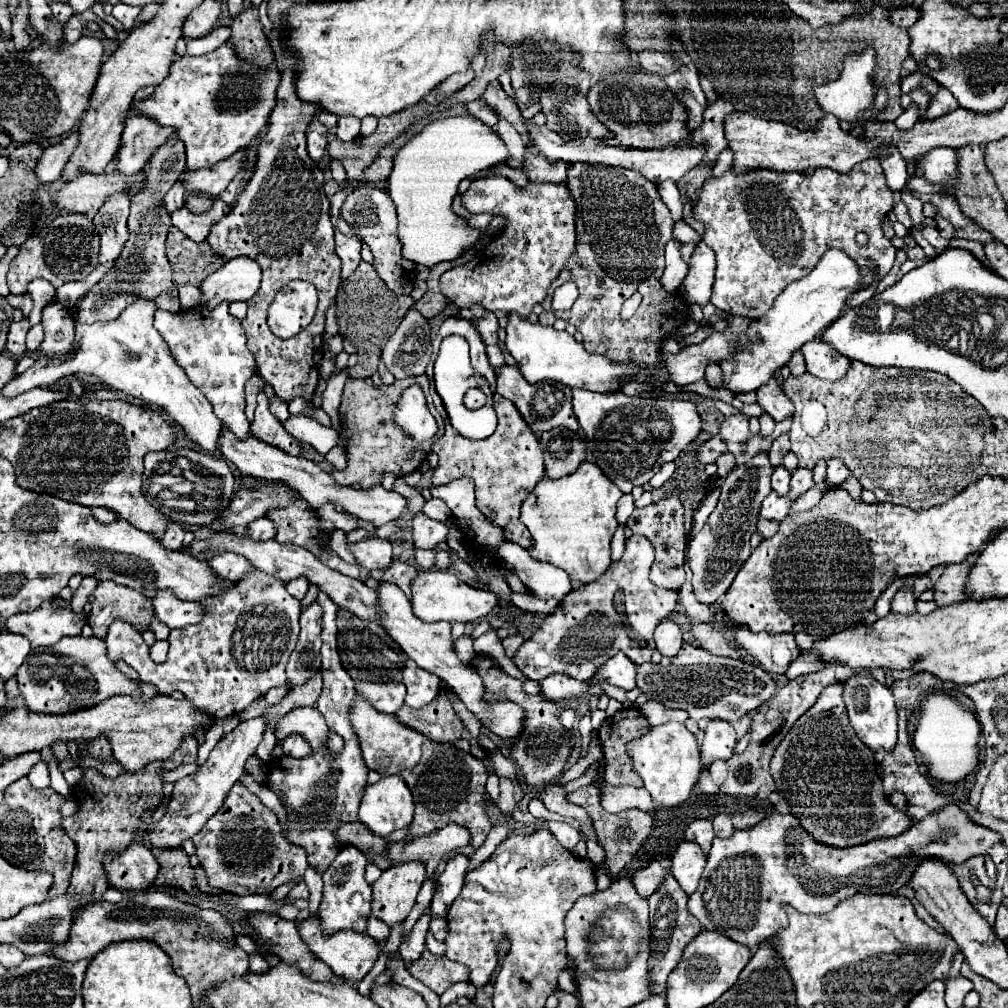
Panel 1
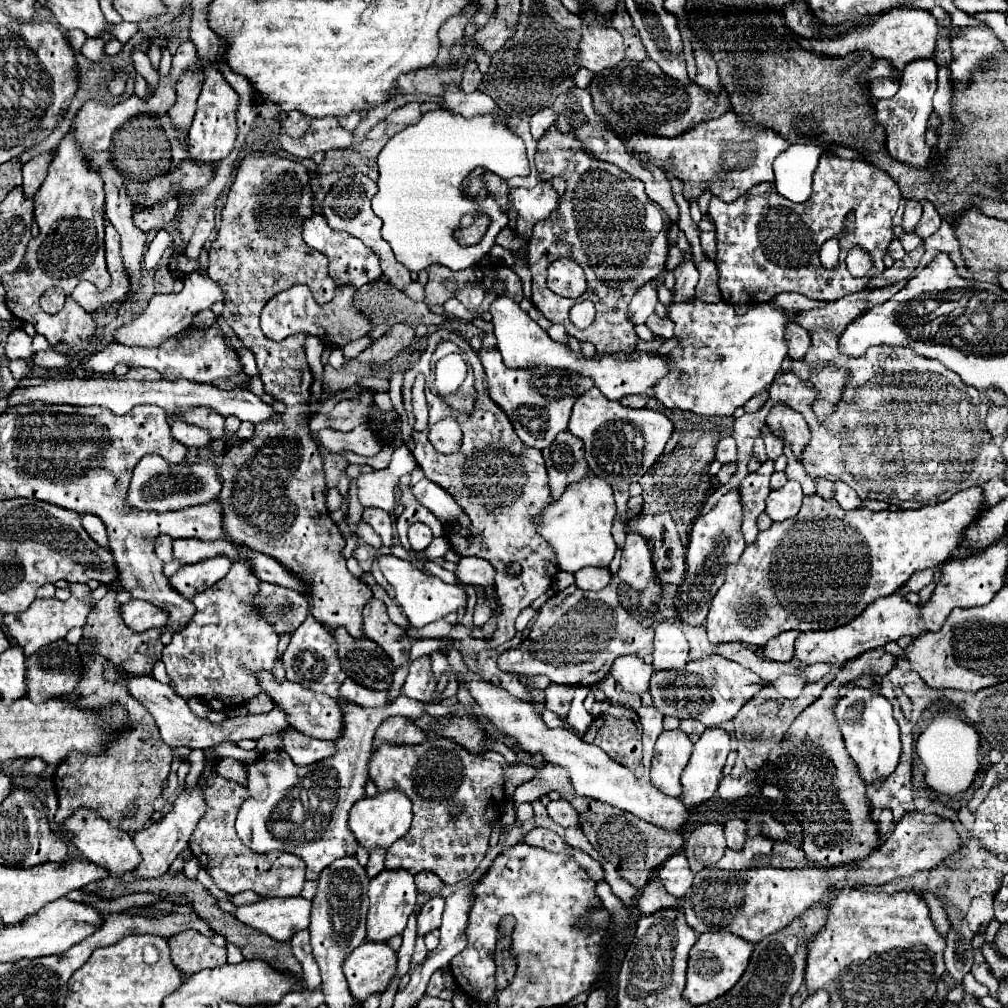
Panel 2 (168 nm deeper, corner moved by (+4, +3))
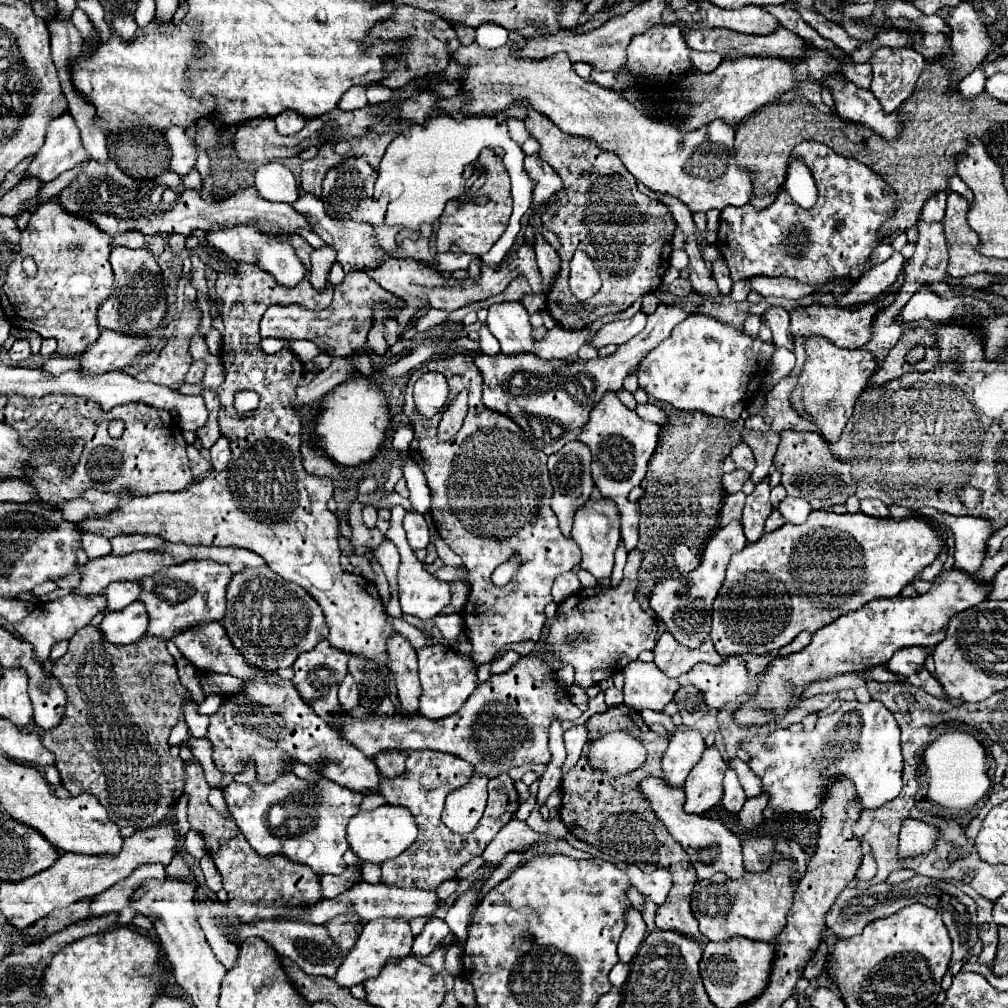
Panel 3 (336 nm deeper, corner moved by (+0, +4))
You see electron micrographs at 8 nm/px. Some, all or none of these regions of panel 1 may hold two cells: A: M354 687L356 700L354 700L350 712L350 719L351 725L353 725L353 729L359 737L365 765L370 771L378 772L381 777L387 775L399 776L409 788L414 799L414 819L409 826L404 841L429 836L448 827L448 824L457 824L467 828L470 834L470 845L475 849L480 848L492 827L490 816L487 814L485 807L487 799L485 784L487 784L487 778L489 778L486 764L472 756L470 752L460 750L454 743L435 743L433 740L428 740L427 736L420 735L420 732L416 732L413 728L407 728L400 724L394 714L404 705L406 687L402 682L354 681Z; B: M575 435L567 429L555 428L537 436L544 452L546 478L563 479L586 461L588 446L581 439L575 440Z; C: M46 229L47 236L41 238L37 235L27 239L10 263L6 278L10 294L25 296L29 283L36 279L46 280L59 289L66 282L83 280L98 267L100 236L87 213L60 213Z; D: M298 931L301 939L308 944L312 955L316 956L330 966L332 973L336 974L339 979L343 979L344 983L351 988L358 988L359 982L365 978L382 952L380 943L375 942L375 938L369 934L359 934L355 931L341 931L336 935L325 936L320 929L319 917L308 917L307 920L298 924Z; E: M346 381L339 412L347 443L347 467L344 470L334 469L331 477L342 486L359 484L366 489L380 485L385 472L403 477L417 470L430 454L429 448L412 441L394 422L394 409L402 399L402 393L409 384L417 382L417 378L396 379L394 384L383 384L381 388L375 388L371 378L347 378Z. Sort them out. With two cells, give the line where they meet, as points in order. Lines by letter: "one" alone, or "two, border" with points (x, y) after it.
A: two, border (356, 695), (360, 695), (375, 710), (393, 715)
B: one
C: one
D: one
E: one

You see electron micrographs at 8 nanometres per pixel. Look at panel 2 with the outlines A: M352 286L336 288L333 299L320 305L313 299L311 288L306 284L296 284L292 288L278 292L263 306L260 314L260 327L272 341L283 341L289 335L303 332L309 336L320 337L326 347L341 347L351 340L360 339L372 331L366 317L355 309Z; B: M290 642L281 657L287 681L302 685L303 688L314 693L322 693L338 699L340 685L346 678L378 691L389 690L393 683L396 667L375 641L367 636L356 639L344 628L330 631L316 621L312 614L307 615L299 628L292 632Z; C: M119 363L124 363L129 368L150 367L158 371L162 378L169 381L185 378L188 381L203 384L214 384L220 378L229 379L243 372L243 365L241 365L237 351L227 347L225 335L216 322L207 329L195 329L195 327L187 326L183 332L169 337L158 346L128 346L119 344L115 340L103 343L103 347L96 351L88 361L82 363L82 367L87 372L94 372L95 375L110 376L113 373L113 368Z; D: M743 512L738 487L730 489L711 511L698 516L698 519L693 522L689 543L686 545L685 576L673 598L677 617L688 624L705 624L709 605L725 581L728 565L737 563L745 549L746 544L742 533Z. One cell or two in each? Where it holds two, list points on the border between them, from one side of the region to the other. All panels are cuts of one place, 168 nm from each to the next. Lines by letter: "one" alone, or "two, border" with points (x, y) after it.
A: one
B: two, border (332, 631), (332, 637), (337, 645), (338, 663), (347, 677)
C: one
D: one

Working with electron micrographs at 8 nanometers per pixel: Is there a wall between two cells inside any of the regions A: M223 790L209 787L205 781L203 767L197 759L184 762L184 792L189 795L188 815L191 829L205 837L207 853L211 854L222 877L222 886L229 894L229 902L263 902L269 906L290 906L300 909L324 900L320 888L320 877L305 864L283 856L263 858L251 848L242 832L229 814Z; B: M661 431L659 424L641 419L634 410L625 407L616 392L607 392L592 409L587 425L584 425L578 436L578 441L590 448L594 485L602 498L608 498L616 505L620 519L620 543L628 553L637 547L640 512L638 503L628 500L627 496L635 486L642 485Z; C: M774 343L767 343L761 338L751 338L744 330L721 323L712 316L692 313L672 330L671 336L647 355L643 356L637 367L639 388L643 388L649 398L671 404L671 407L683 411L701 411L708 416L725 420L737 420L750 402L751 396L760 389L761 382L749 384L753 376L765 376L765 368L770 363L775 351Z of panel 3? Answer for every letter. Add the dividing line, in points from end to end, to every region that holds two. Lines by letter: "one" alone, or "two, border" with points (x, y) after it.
A: two, border (210, 787), (206, 796), (209, 804), (221, 815), (226, 816), (229, 814)
B: one
C: one

